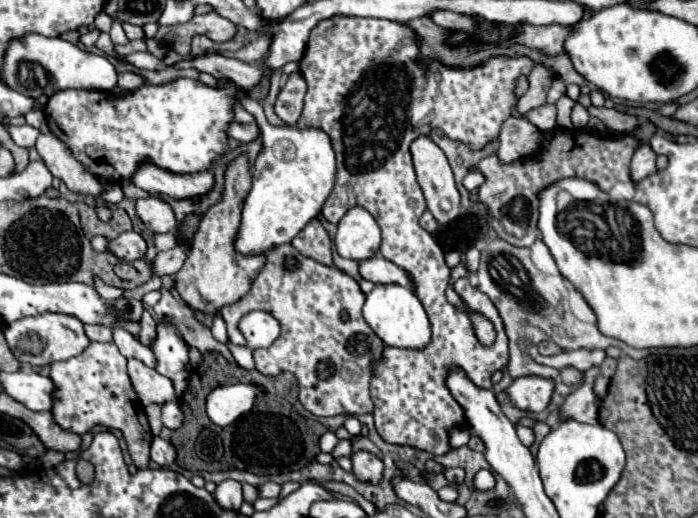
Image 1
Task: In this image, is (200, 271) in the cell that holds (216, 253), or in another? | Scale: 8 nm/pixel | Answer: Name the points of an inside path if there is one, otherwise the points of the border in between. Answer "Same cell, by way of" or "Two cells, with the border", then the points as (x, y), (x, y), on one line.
Same cell, by way of (213, 266)

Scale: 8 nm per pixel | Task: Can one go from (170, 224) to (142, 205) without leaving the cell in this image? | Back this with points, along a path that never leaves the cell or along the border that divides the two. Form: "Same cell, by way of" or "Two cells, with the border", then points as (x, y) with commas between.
Same cell, by way of (158, 215)

